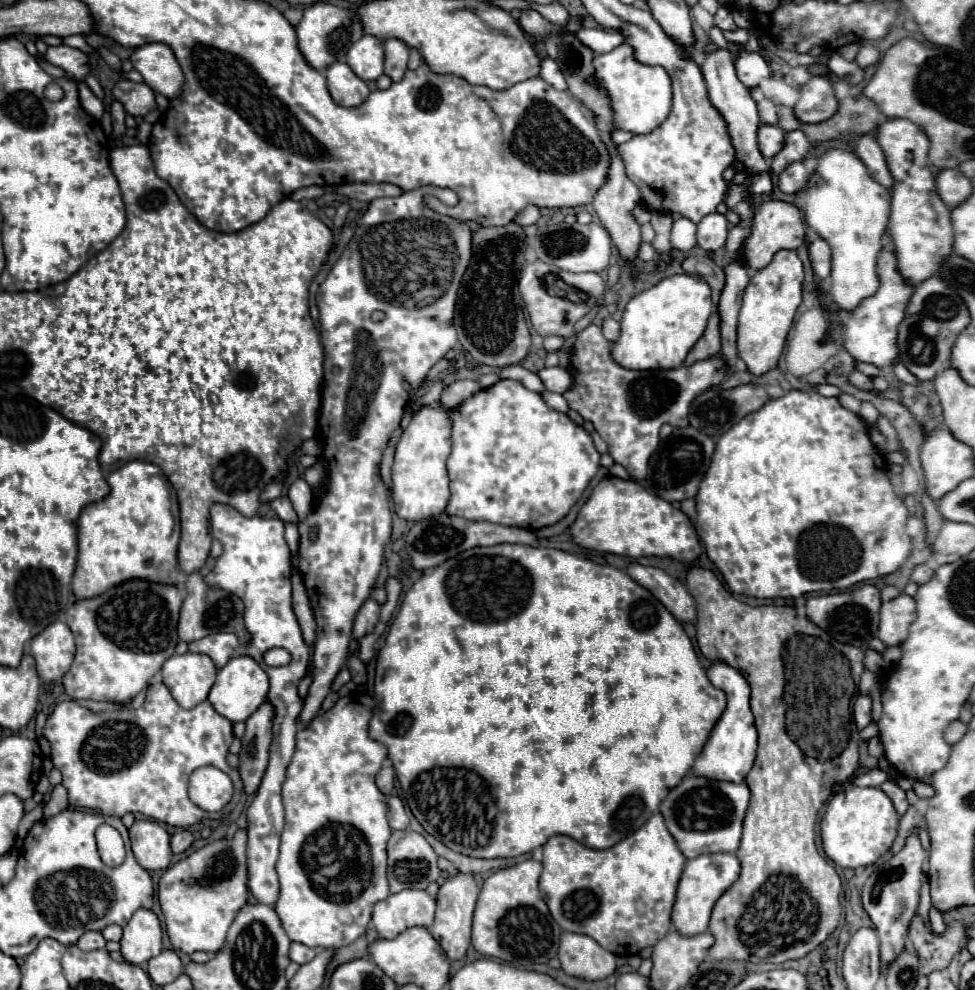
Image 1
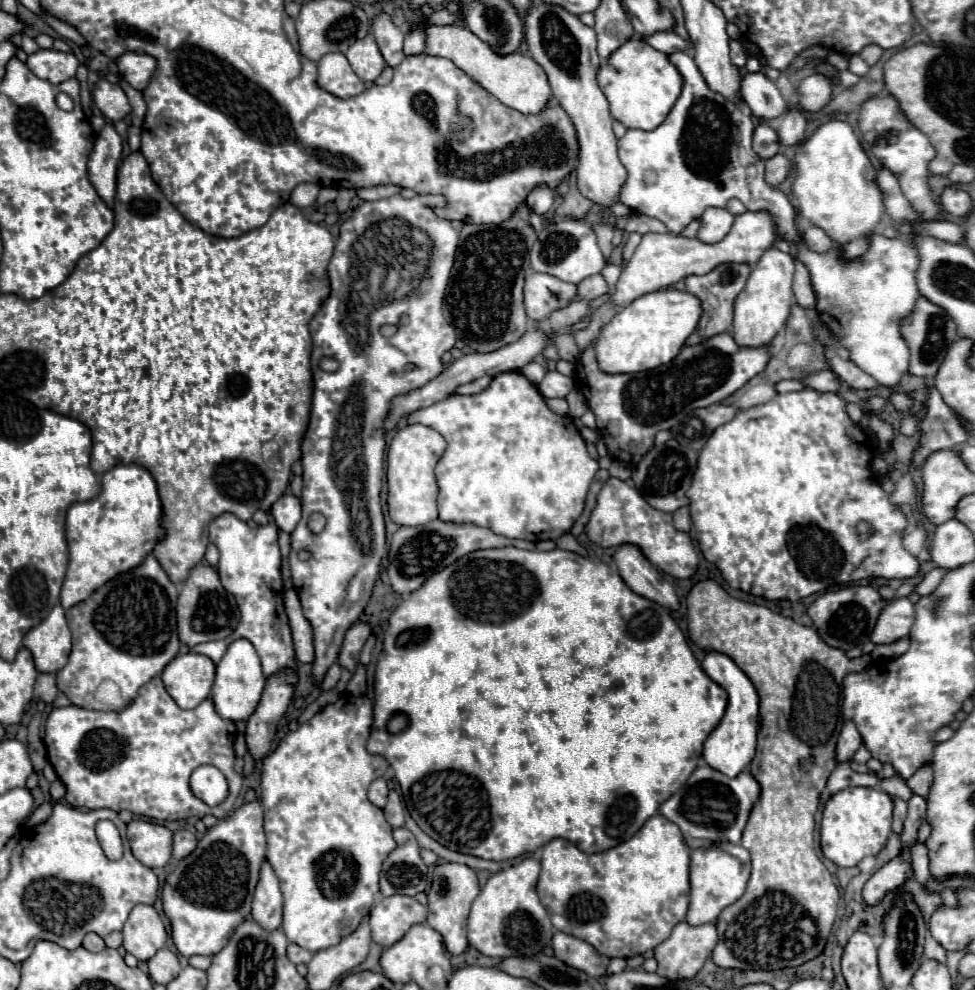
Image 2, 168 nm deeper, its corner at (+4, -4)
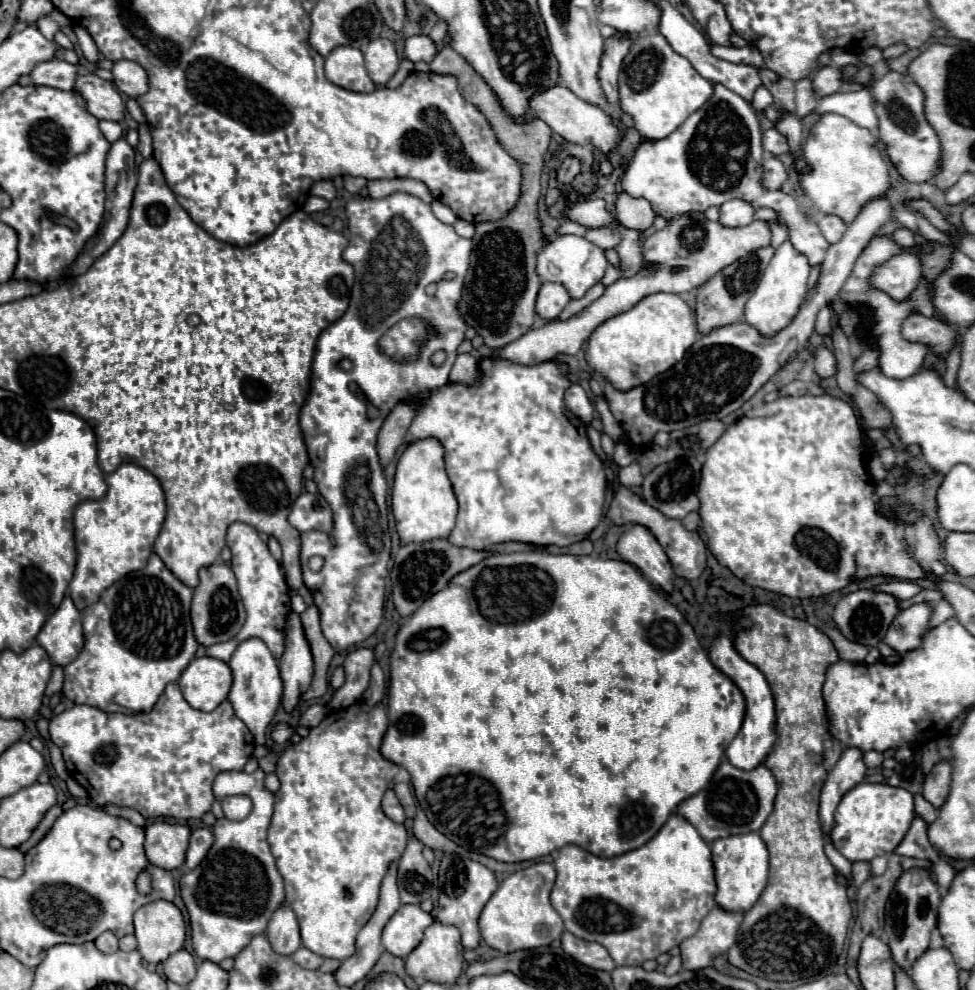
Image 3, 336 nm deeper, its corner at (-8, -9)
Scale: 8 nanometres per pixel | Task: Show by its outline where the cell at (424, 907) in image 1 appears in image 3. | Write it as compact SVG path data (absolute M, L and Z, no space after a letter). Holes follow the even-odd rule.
M401 906L397 914L393 914L393 918L387 922L381 944L393 956L407 958L419 946L423 930L433 922L433 916L423 912L419 906Z

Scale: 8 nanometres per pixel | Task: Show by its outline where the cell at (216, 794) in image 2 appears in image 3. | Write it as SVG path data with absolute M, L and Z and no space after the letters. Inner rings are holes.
M261 768L253 774L221 772L213 782L213 793L218 801L240 794L247 794L253 800L253 810L245 820L219 818L215 822L215 842L209 854L195 870L181 878L181 896L191 920L195 954L203 960L221 962L237 956L253 936L265 934L271 914L285 900L285 890L267 844L275 796L265 788L265 772Z

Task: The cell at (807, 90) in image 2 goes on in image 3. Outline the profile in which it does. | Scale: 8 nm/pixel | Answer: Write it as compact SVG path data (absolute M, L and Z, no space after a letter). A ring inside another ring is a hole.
M821 66L813 76L813 88L817 90L817 96L837 92L841 82L843 82L841 70L835 68L835 66Z

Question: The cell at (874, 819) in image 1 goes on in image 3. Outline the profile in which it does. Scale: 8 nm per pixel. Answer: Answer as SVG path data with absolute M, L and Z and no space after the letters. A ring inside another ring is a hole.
M861 782L841 798L835 810L835 826L831 832L833 846L851 862L869 862L875 856L893 852L907 834L913 818L915 810L911 792L905 788L893 788L889 784Z

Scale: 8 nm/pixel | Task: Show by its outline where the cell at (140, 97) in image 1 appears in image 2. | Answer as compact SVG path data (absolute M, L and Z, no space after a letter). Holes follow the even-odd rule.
M101 79L95 85L93 101L95 101L97 109L111 121L125 119L131 113L131 103L129 103L125 91L107 79Z

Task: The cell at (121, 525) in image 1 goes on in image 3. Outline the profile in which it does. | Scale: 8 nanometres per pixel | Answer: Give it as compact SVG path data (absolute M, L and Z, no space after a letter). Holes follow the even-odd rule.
M123 464L105 482L107 494L99 500L81 502L73 516L77 568L69 582L69 596L77 610L91 606L113 582L145 566L165 520L165 496L159 480L149 470L137 464Z

